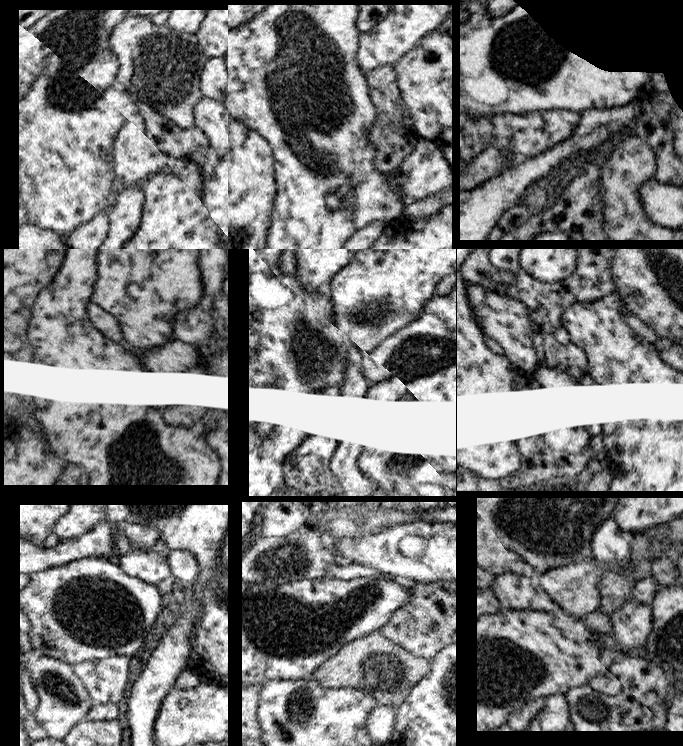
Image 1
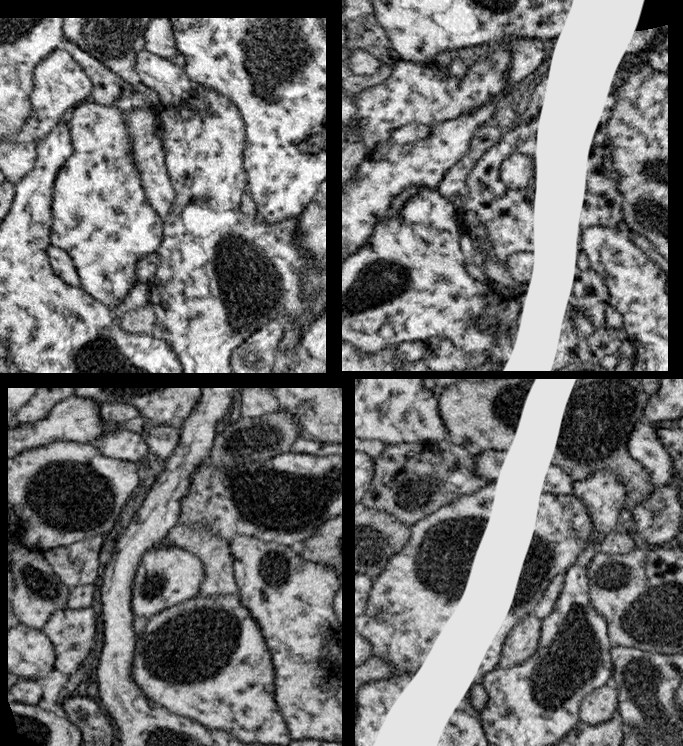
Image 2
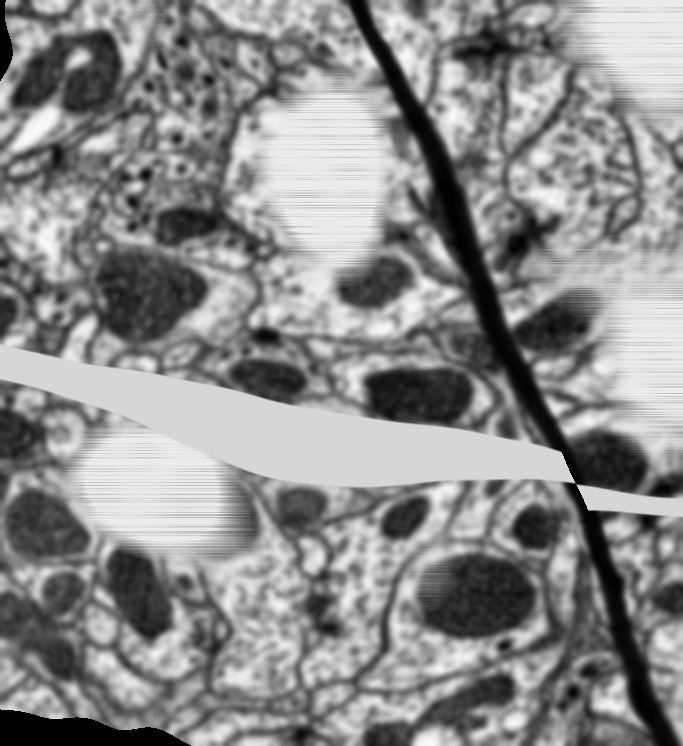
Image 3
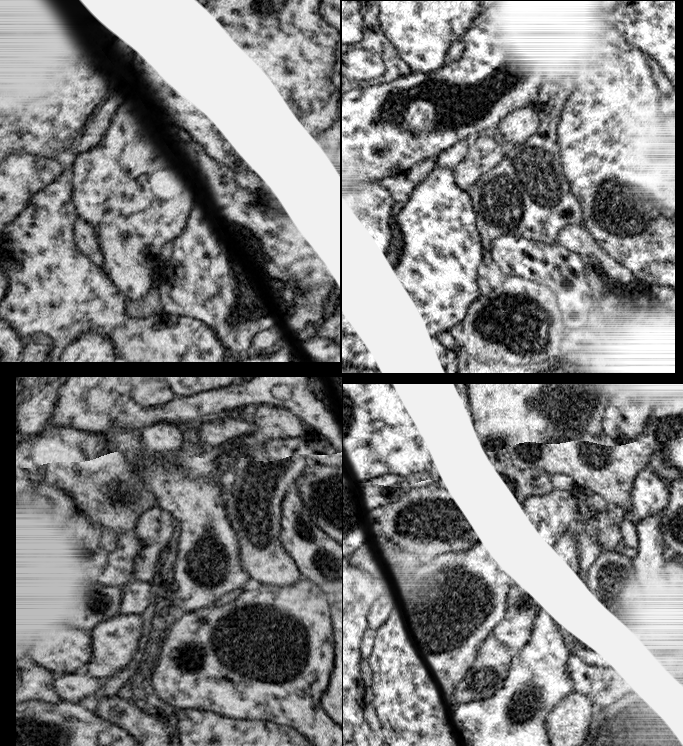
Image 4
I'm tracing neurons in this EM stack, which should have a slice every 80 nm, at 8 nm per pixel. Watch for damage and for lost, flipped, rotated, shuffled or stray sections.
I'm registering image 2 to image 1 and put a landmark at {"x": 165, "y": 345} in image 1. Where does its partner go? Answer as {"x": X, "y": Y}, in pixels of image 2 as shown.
{"x": 122, "y": 286}

